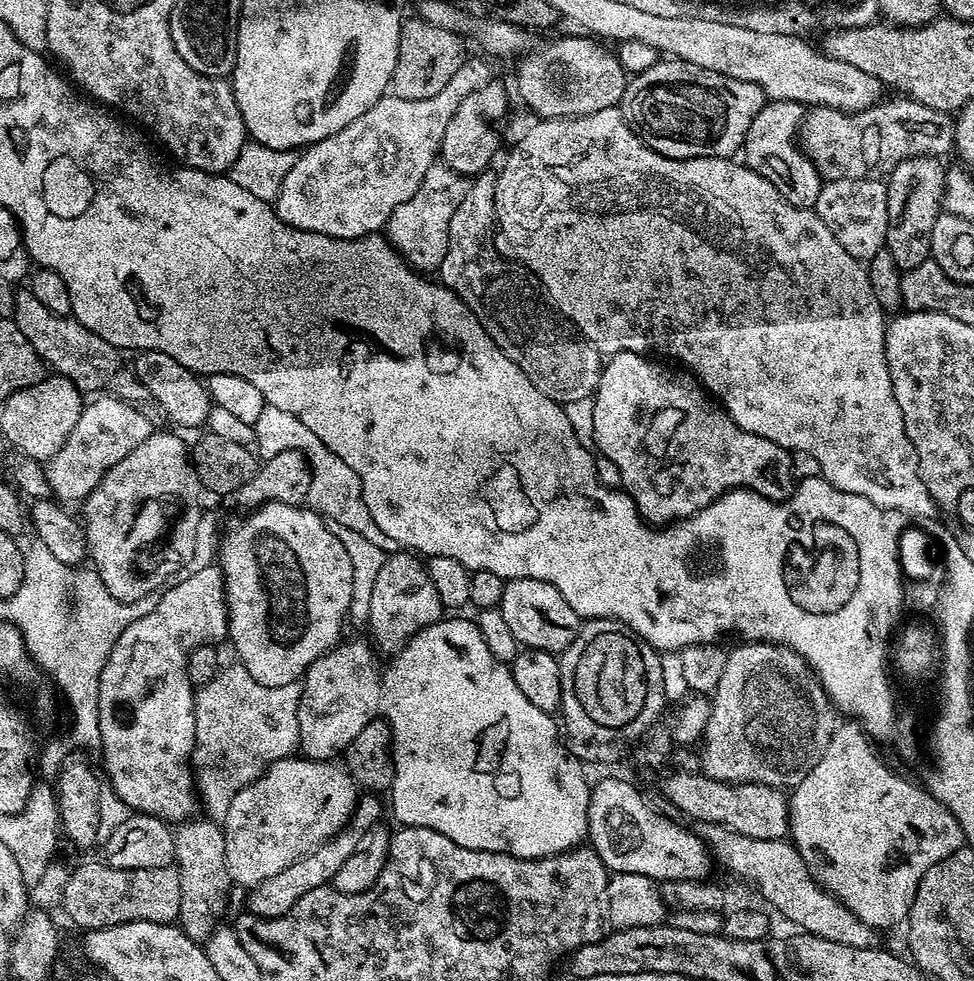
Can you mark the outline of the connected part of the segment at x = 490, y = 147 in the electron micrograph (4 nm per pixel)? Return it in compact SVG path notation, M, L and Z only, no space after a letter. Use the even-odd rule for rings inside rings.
M492 79L486 86L474 90L458 106L454 118L446 122L446 134L442 134L439 159L453 168L459 176L475 178L481 172L489 171L492 159L500 148L500 136L492 132L488 120L496 120L508 108L508 92L499 84L499 79Z

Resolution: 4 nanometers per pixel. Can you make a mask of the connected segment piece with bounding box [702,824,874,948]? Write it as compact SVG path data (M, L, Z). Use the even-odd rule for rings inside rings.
M705 824L702 835L713 857L720 860L728 868L733 868L738 875L750 883L756 884L756 888L789 920L797 924L797 929L803 930L809 935L826 938L830 942L842 942L846 946L858 946L859 948L873 947L874 929L862 922L858 914L854 914L836 896L830 895L812 877L812 871L806 866L802 854L795 844L787 839L763 840L762 838L750 838L738 834L734 830L724 828L721 824Z

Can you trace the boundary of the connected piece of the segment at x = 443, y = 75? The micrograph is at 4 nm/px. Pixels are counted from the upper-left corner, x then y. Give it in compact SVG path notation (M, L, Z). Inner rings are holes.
M413 18L399 25L400 41L398 42L398 58L394 62L394 74L390 85L391 95L398 98L434 98L450 78L458 74L458 66L466 59L465 41L450 30L442 30L442 26L430 26L430 22Z

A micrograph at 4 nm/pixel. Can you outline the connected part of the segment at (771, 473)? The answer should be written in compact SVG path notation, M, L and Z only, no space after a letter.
M613 352L607 357L606 363L600 370L600 381L592 396L594 402L594 434L591 439L600 447L600 452L616 467L616 472L620 475L623 491L632 497L636 503L636 509L640 511L641 516L649 522L671 522L673 520L682 520L685 516L693 516L698 510L702 510L707 504L716 500L723 492L729 492L734 488L747 486L752 491L764 496L767 500L777 502L786 500L791 495L794 485L797 483L798 475L795 466L792 464L792 457L787 448L778 446L770 442L770 438L762 438L758 434L750 434L742 430L730 418L730 414L720 407L719 403L701 385L695 376L684 370L677 370L664 362L652 365L653 357L643 352Z

